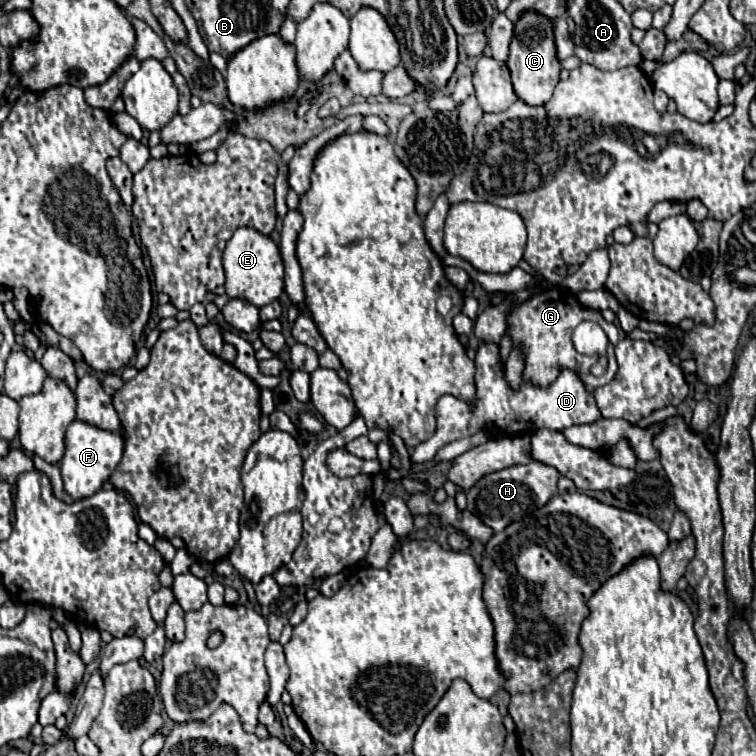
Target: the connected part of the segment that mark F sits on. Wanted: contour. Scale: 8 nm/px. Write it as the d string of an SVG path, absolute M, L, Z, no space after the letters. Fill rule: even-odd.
M79 419L73 421L67 427L67 433L65 433L65 455L63 455L61 463L59 463L65 491L73 499L91 497L93 493L97 493L103 487L103 483L111 477L111 473L117 467L117 463L121 461L123 445L125 443L123 443L123 435L121 433L103 431L103 429L97 429L95 425L89 425L89 423L79 421Z

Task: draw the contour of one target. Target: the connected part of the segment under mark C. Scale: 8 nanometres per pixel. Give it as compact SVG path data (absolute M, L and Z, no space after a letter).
M525 13L515 23L515 37L511 41L511 53L507 59L507 67L511 71L511 81L515 95L527 105L543 105L551 99L555 85L559 83L559 59L555 55L555 39L553 39L553 23L551 19L539 13Z

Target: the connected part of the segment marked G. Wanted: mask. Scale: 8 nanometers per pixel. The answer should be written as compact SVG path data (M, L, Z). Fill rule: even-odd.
M547 287L541 289L539 293L531 295L527 301L523 303L513 303L507 315L507 335L513 341L513 347L519 347L523 351L525 357L525 369L523 369L523 381L531 381L533 385L539 387L547 387L551 385L551 381L555 381L555 377L559 377L559 369L573 369L579 379L583 381L585 389L591 393L601 385L607 385L615 373L617 373L617 361L615 361L615 345L619 341L619 331L615 325L607 323L601 315L601 311L597 309L589 309L585 305L579 303L579 299L565 287ZM581 321L595 321L603 327L609 345L607 345L607 359L609 359L609 367L601 377L591 375L591 365L597 363L597 355L581 355L575 351L573 341L571 341L571 333L573 329L581 323Z

